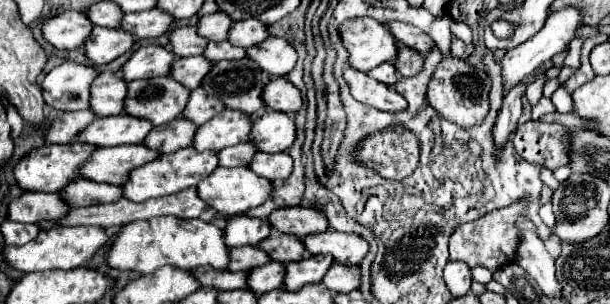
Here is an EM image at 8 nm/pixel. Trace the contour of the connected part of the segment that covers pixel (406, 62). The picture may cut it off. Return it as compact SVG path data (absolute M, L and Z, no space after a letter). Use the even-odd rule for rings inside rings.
M402 45L400 51L398 51L398 59L394 61L394 65L398 67L398 73L402 77L414 77L414 75L418 75L422 71L424 57L418 51Z

